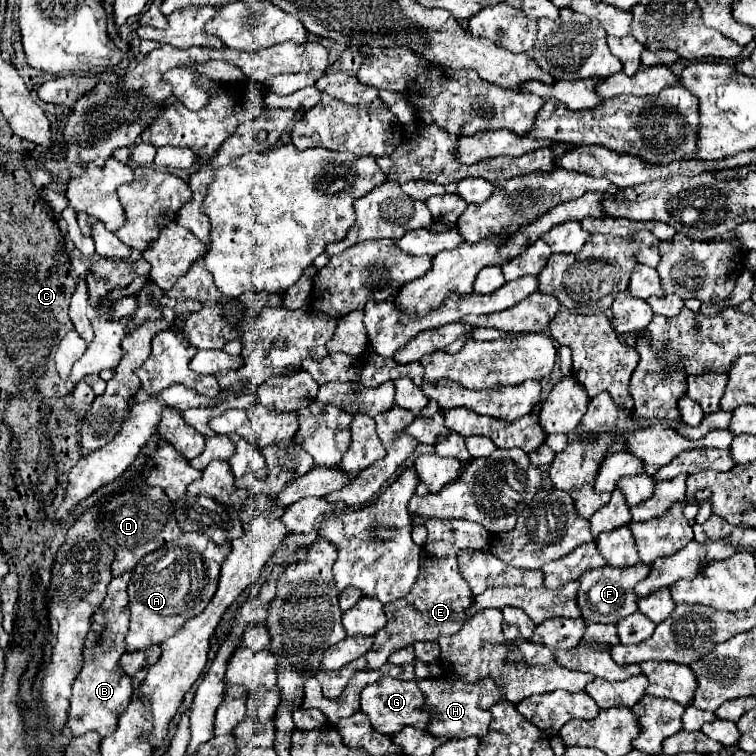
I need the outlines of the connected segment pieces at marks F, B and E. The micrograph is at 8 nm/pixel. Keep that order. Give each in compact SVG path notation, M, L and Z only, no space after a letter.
M637 563L633 567L599 567L593 569L579 579L579 593L577 593L577 605L581 609L581 617L585 621L597 621L597 623L619 623L623 617L637 611L637 599L633 595L633 587L645 579L649 573L649 565Z
M129 573L115 577L107 587L107 597L101 603L101 609L93 615L93 625L85 641L83 649L83 669L73 683L71 707L67 727L71 729L71 737L81 737L87 731L97 731L99 737L109 737L117 729L117 721L129 705L133 695L133 681L125 673L119 671L119 657L125 653L125 635L129 627L129 603L127 603L127 583Z
M413 515L413 519L423 519L427 527L427 539L421 547L421 575L417 575L417 583L413 583L413 591L405 595L405 599L397 599L397 603L385 605L387 625L377 631L373 637L373 647L369 653L361 655L353 663L347 663L339 671L329 671L317 675L323 695L329 699L337 699L349 677L363 669L377 669L387 663L387 657L407 645L413 645L415 641L435 641L441 635L453 635L461 629L461 623L467 619L461 615L461 611L471 603L471 591L461 579L457 569L457 551L459 549L487 549L491 535L481 527L479 523L463 521L463 519L425 519L425 515Z

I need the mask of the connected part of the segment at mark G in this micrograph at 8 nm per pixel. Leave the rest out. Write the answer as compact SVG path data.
M383 679L377 685L369 685L361 691L361 711L369 717L371 725L381 733L397 733L407 725L425 729L429 715L421 711L425 697L417 687L417 681L397 681L397 679Z

